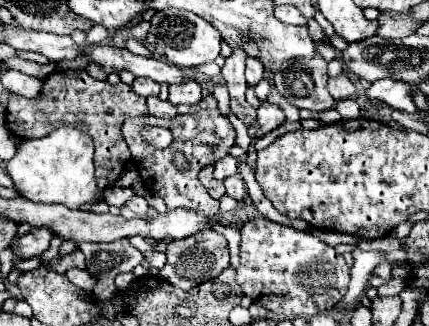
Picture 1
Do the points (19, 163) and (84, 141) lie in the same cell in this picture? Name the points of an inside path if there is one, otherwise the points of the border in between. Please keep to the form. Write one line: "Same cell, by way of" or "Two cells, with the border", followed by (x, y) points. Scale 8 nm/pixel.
Same cell, by way of (51, 146)

